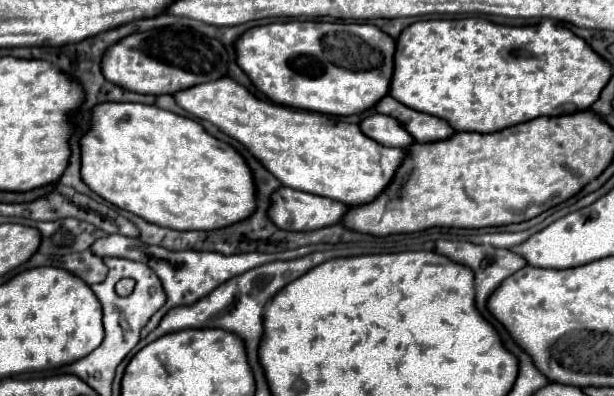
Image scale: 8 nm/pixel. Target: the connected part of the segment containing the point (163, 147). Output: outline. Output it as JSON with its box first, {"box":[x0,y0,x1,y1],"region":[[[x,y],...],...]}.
{"box":[79,105,255,231],"region":[[[95,105],[95,109],[91,109],[89,129],[79,139],[79,147],[83,183],[111,205],[153,221],[155,225],[177,231],[211,231],[237,223],[255,209],[253,175],[243,157],[231,145],[207,135],[197,121],[159,109],[155,105]]]}

